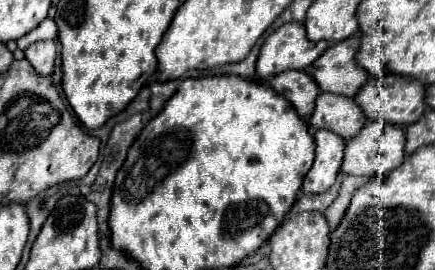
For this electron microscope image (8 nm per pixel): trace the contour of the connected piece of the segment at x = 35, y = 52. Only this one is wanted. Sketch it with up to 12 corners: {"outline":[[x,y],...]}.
{"outline":[[53,40],[25,50],[37,74],[51,74],[57,56]]}

